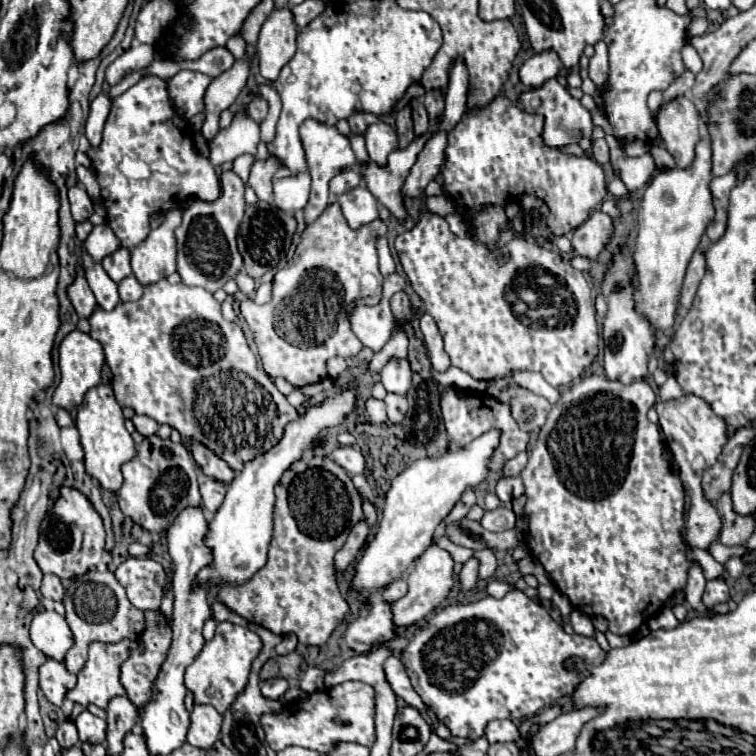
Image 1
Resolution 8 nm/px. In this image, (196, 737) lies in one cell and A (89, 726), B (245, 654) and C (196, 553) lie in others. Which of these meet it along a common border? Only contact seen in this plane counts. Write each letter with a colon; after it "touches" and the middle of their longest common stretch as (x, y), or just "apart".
A: apart
B: touches (212, 705)
C: touches (188, 726)

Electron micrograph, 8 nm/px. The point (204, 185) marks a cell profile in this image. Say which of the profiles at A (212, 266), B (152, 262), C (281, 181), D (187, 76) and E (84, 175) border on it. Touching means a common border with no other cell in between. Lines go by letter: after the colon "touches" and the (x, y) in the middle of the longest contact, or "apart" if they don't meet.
A: touches (203, 199)
B: touches (143, 241)
C: apart
D: touches (172, 104)
E: touches (97, 182)

